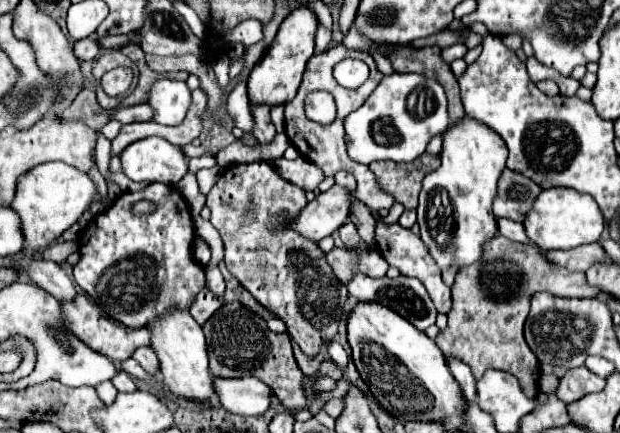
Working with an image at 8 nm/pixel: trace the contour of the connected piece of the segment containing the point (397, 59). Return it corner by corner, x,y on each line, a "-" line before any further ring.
396,47
388,57
390,57
390,61
392,61
392,65
394,65
394,69
396,69
396,71
400,71
400,73
418,73
418,75
426,75
426,77
436,79
436,81
444,87
446,97
448,97
448,115
450,115
450,125
448,125
448,129
450,129
452,125
456,125
458,121
462,121
462,119
464,119
464,115
466,115
466,113
464,113
462,101
460,101
458,81
456,81
454,73
452,73
450,65
448,65
446,61
442,63
442,55
440,55
440,49
438,49
438,47
426,47
426,49

